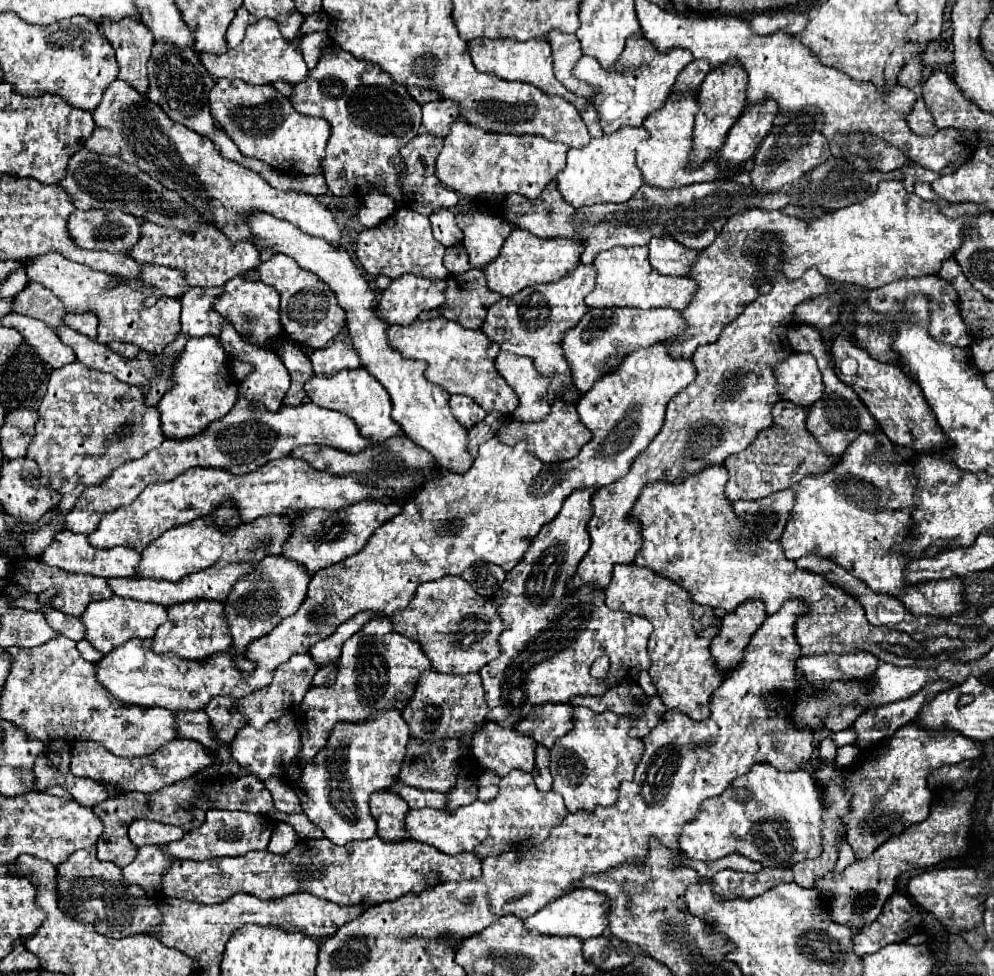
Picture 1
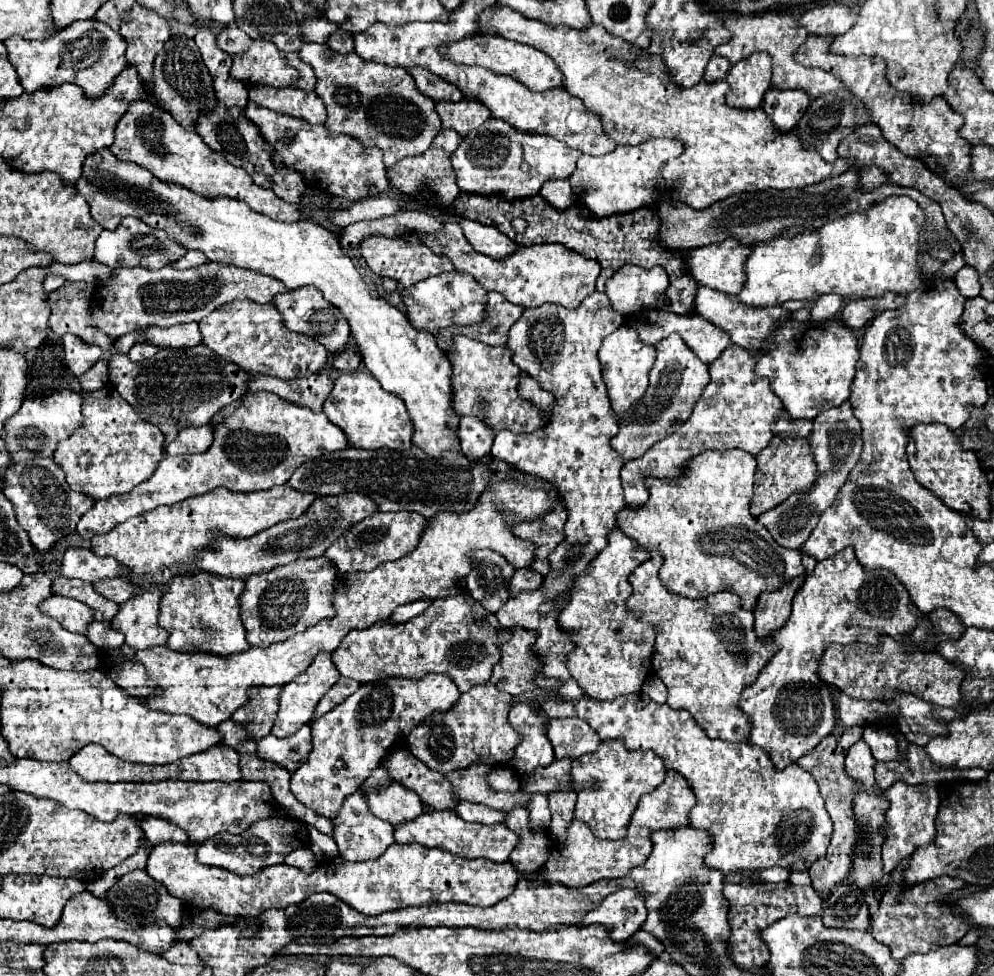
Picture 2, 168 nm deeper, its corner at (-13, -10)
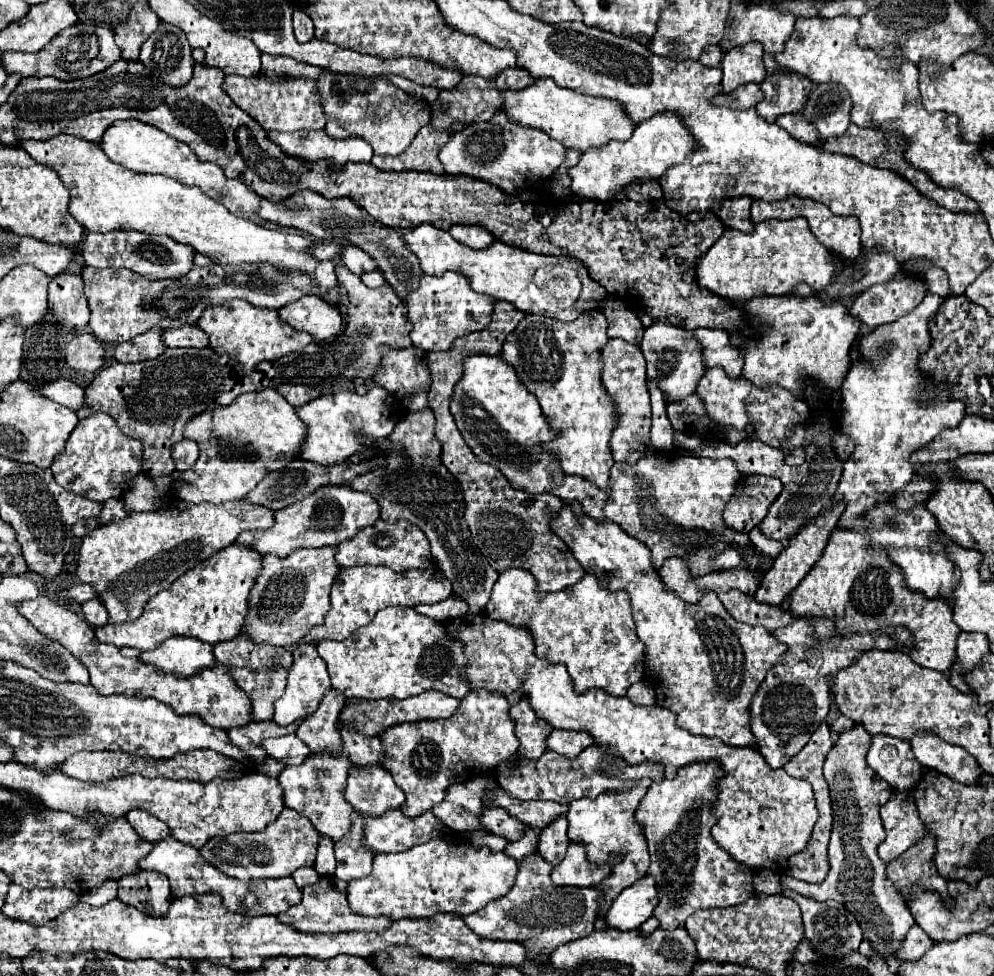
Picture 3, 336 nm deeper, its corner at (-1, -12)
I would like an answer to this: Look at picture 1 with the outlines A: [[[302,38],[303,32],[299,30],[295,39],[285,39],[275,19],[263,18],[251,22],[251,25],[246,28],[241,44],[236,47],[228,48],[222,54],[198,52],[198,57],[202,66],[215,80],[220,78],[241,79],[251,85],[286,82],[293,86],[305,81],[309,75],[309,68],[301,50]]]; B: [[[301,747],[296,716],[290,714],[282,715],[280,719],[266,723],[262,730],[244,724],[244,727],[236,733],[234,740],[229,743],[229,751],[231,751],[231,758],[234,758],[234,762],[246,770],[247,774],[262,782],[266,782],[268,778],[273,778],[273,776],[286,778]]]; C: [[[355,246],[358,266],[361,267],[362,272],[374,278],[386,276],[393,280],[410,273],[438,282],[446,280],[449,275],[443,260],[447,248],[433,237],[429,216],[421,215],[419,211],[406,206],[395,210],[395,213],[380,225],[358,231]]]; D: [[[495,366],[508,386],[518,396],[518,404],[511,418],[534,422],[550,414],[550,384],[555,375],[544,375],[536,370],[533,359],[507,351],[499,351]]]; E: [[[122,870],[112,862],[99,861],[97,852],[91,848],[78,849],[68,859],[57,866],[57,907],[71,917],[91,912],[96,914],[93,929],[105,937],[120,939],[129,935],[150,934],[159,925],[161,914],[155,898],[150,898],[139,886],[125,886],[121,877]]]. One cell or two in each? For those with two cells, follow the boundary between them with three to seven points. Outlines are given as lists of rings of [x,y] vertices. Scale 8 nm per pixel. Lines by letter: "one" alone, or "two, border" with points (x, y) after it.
A: one
B: one
C: one
D: one
E: one

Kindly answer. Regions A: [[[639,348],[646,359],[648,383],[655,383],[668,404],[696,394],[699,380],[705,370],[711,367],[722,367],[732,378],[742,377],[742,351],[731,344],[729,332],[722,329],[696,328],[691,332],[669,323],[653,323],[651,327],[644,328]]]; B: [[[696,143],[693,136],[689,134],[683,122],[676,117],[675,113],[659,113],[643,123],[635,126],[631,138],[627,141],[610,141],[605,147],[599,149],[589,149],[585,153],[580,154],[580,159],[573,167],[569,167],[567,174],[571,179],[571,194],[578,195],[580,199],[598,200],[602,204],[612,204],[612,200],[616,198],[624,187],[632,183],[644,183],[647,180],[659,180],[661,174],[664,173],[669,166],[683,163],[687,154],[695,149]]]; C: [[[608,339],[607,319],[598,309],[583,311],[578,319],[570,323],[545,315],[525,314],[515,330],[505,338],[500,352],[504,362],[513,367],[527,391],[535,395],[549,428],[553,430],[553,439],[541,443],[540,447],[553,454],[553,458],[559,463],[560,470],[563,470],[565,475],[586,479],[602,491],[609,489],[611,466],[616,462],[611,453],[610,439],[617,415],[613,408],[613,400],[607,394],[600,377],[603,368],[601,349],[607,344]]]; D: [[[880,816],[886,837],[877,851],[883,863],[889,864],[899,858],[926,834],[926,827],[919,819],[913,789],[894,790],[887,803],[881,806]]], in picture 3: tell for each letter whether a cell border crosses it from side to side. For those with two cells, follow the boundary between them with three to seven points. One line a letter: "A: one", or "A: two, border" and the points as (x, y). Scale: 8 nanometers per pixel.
A: two, border (693, 332), (693, 338), (700, 347), (702, 365), (705, 369)
B: one
C: one
D: one

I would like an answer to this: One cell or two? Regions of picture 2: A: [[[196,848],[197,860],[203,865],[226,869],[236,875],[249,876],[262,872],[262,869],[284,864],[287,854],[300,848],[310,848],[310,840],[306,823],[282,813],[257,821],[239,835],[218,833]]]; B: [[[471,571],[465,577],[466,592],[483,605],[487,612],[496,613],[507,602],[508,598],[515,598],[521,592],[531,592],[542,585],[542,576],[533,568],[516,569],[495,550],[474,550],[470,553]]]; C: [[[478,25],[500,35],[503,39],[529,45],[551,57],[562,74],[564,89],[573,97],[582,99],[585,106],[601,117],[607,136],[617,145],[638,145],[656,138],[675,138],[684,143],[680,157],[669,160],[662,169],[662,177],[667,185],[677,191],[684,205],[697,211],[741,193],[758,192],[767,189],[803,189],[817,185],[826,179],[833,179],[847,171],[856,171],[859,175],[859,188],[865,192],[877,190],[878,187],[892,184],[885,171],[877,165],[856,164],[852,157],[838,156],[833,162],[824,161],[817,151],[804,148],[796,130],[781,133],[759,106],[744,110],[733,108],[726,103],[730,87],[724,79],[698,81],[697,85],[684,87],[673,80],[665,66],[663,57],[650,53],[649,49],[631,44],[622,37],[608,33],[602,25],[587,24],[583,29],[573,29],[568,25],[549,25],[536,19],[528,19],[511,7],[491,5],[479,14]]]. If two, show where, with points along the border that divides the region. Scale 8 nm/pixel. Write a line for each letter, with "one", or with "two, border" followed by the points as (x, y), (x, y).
A: one
B: two, border (516, 570), (507, 582), (506, 590), (509, 597)
C: one

